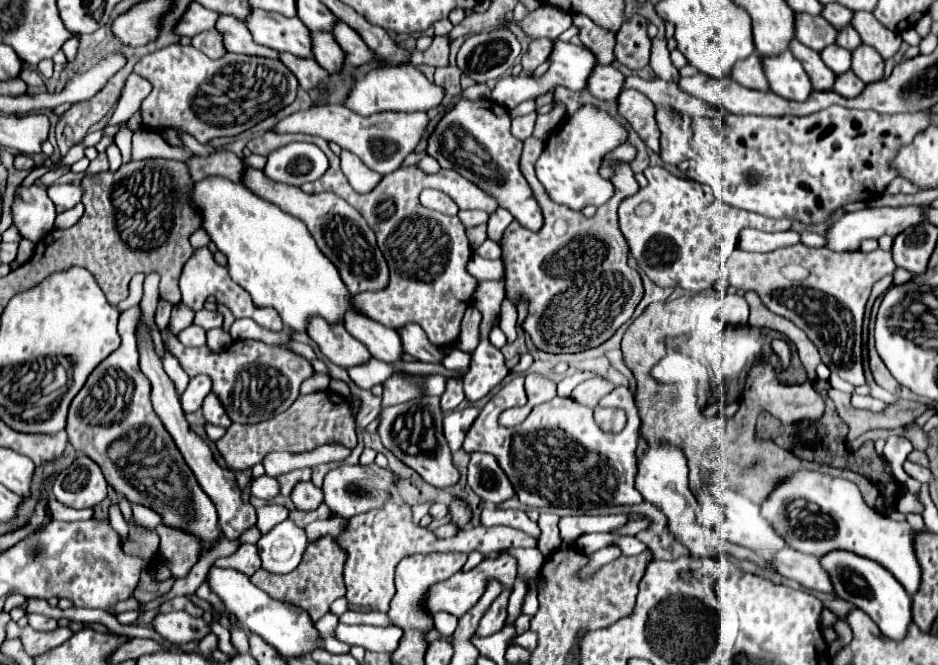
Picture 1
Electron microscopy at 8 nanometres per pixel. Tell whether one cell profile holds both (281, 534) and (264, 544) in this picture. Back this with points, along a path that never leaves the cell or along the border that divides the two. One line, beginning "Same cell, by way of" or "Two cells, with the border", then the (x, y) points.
Same cell, by way of (272, 538)

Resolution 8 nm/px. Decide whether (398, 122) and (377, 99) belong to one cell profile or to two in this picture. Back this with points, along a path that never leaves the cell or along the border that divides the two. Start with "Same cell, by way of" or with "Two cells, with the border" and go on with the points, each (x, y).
Two cells, with the border (342, 105), (364, 117), (390, 111), (427, 112)

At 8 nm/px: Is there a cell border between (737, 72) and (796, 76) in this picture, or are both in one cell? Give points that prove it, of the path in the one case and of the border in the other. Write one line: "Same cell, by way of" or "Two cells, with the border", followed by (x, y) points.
Two cells, with the border (759, 55), (761, 62), (763, 63), (764, 75), (767, 76), (768, 85), (770, 86), (771, 90)

